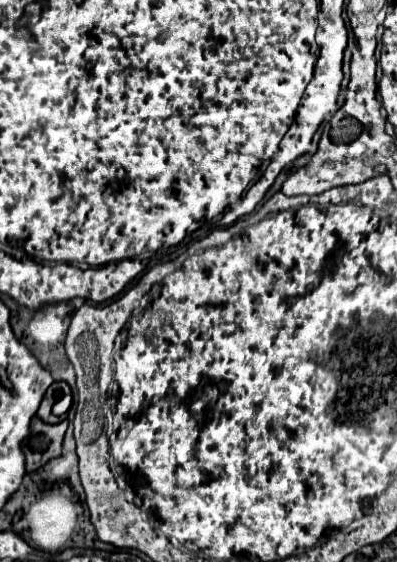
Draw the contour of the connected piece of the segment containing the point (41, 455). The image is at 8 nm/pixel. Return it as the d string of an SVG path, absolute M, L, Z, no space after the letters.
M37 416L31 420L29 438L23 442L25 470L33 472L61 454L61 442L67 430L67 420L59 424L45 424Z

